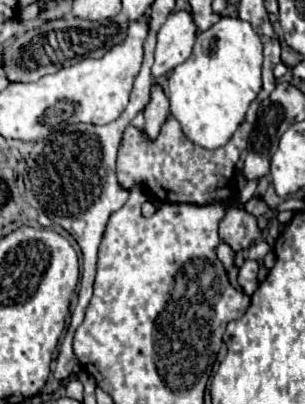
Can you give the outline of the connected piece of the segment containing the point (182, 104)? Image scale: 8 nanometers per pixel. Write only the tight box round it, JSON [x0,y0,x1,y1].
[167,17,263,149]

